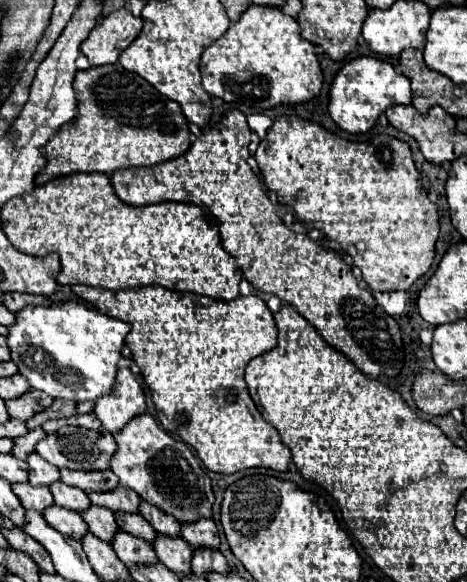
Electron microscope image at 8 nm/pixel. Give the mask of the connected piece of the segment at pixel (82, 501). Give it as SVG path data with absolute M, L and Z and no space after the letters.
M64 482L52 484L50 492L54 496L56 506L60 506L60 508L66 508L66 510L72 510L72 512L84 512L92 506L86 492L80 492L78 488L72 488L72 486L66 486Z

